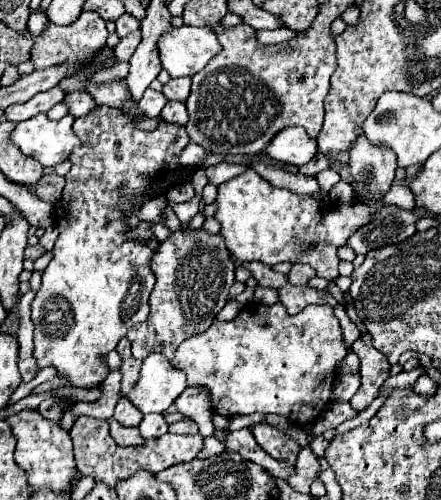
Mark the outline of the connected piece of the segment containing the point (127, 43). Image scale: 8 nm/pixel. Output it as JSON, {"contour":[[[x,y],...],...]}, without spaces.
{"contour":[[[136,30],[136,32],[124,36],[124,38],[118,42],[118,46],[114,48],[116,58],[118,58],[118,60],[130,60],[132,54],[134,54],[134,50],[138,48],[140,40],[142,40],[142,38],[140,38],[140,30]]]}

